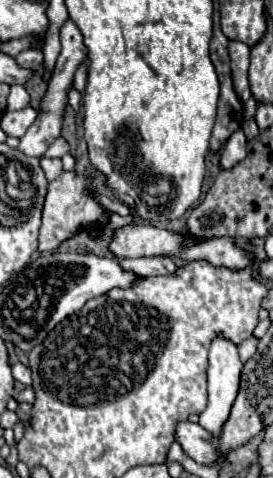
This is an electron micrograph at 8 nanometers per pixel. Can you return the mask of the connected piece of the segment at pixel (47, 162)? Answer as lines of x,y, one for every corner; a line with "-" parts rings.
41,157
41,167
47,175
47,181
53,181
61,175
61,159
47,159
47,157

